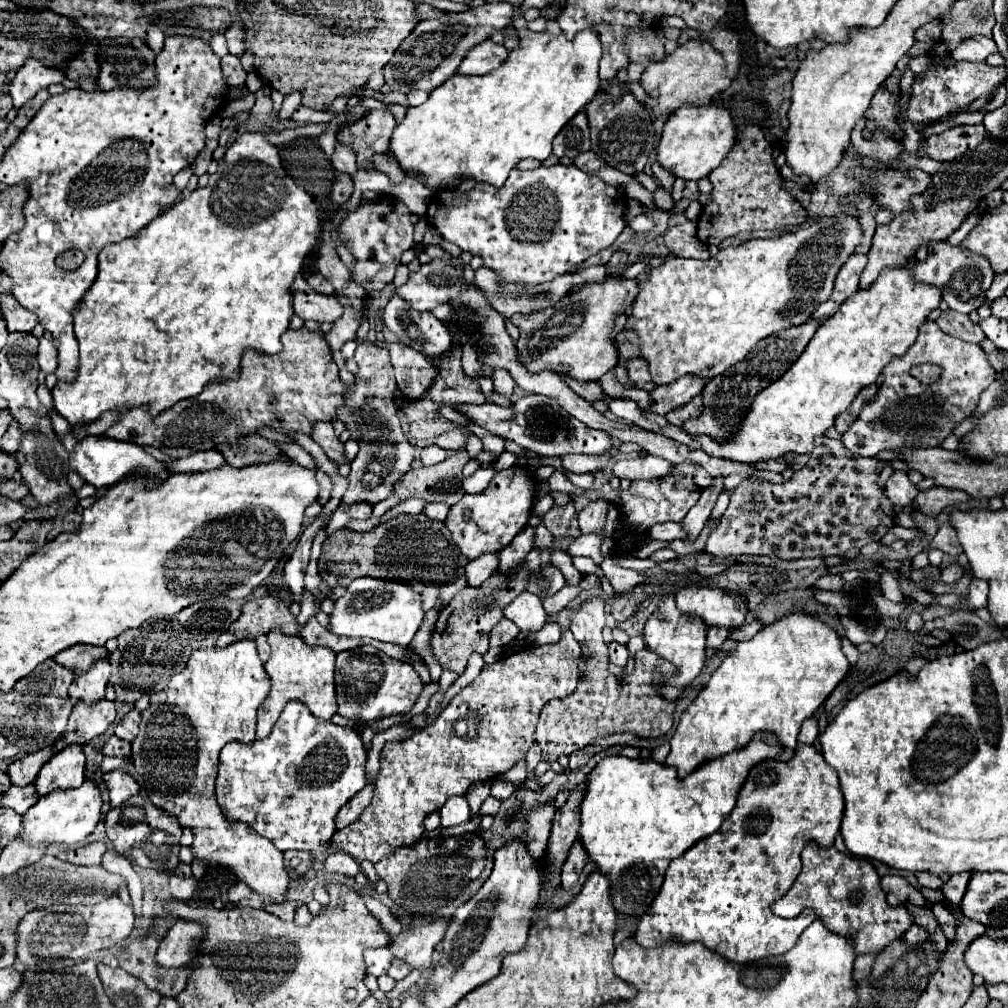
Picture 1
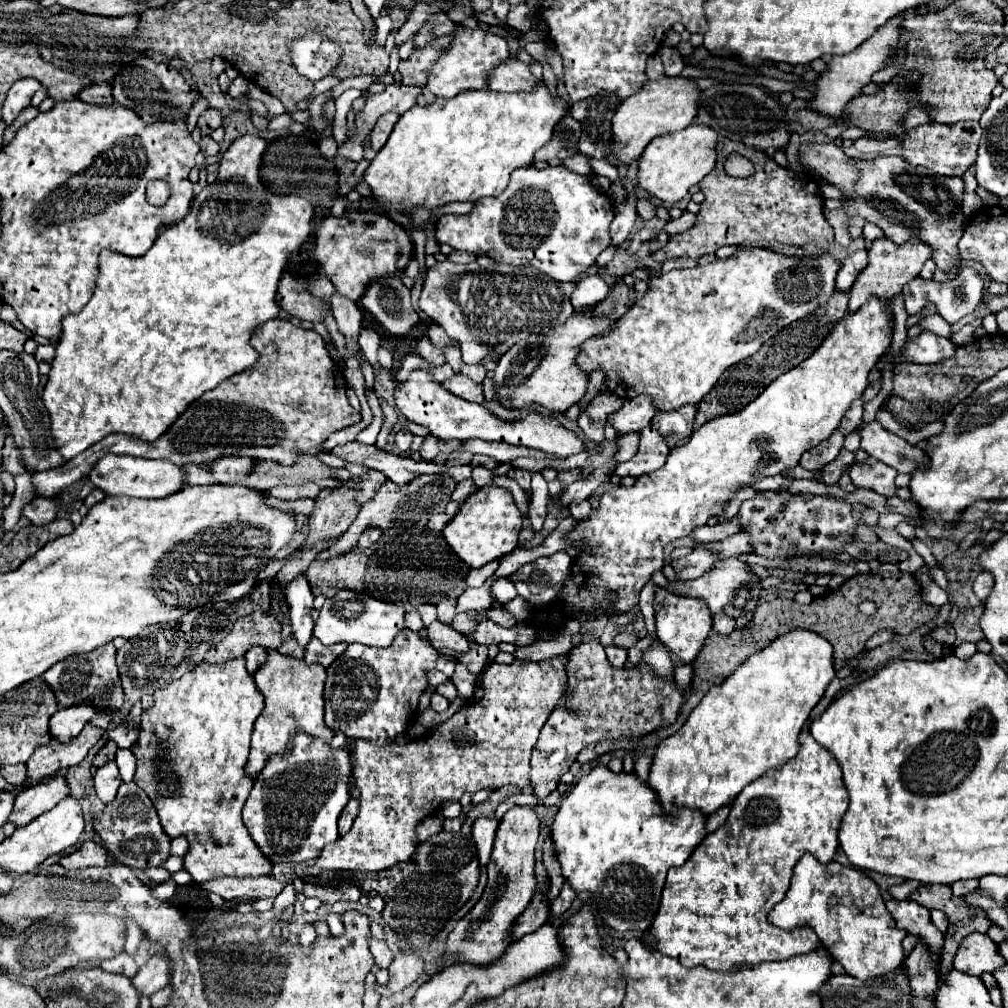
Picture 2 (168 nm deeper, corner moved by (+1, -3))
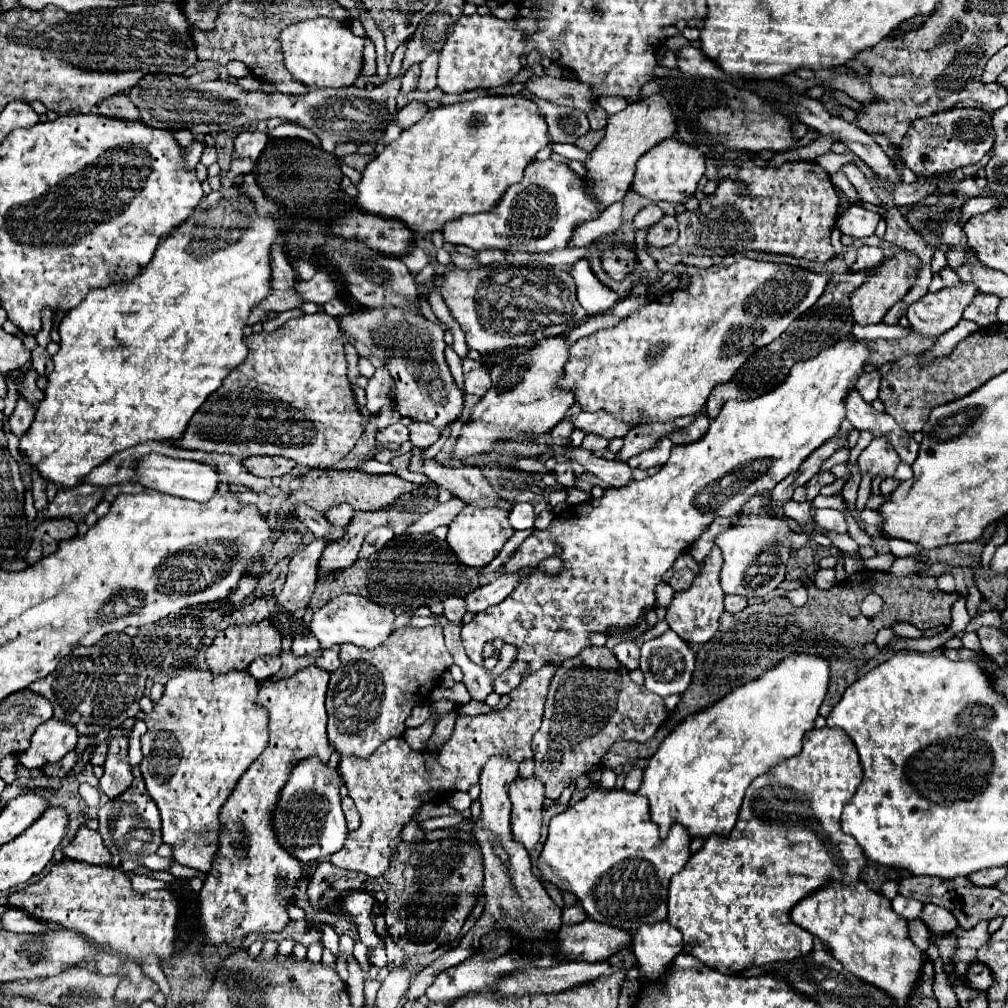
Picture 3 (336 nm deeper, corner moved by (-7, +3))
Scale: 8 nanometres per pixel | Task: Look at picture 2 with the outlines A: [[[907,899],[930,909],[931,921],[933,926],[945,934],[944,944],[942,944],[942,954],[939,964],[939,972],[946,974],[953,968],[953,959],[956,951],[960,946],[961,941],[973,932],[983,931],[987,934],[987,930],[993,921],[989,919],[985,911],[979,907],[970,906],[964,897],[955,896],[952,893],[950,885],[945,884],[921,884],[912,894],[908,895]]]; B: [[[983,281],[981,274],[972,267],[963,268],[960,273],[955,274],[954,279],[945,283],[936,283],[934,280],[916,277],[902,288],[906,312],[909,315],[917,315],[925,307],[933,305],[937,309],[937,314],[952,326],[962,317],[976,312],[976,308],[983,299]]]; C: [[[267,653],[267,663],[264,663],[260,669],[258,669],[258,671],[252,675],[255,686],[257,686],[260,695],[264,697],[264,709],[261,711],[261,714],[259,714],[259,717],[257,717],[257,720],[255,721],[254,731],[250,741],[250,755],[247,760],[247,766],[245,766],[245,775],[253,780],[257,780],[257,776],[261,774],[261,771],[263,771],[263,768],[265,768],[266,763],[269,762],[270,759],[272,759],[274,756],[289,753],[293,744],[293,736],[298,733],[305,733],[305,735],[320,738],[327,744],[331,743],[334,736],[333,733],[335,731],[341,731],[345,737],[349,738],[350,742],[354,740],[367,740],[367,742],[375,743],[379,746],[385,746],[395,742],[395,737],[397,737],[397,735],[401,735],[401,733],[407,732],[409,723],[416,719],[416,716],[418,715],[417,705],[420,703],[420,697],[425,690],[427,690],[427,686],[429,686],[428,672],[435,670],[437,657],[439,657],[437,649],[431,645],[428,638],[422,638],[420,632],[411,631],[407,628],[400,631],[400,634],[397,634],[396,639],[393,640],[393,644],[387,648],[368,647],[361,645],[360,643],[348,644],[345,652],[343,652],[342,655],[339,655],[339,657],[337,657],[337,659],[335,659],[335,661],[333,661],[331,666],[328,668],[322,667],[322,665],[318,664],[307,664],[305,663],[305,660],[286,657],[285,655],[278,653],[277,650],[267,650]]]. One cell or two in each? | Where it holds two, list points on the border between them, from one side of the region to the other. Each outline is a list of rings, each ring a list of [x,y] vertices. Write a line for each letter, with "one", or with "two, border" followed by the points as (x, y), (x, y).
A: two, border (930, 910), (937, 909), (945, 915), (947, 929), (943, 933)
B: one
C: two, border (326, 668), (322, 690), (323, 720), (333, 732)

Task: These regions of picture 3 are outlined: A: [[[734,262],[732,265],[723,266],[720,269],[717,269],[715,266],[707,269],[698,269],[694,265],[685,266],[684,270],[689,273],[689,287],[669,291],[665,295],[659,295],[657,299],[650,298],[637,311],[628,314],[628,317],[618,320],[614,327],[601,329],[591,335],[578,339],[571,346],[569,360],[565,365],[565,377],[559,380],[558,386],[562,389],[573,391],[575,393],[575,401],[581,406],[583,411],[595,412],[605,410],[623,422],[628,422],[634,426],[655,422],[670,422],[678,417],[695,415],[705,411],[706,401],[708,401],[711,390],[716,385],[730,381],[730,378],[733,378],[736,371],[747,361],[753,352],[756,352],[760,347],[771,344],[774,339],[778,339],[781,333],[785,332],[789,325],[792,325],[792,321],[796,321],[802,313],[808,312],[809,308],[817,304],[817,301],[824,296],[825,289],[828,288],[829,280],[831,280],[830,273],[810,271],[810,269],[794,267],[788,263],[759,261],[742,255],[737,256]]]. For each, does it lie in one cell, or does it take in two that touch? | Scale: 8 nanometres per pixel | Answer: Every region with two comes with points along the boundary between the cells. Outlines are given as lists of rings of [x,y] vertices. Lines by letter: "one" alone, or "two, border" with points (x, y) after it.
A: one

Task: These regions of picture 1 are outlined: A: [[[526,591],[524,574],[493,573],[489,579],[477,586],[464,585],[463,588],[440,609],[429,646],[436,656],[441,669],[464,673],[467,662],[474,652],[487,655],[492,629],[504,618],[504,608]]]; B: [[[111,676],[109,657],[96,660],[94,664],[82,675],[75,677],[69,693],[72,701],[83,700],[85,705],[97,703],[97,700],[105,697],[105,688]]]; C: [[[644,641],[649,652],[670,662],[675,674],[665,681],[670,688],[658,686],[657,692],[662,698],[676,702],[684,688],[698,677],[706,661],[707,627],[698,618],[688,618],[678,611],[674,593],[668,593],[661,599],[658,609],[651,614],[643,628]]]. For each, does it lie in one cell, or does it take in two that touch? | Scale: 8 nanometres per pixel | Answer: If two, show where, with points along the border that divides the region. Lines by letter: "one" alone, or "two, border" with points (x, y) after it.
A: one
B: one
C: one

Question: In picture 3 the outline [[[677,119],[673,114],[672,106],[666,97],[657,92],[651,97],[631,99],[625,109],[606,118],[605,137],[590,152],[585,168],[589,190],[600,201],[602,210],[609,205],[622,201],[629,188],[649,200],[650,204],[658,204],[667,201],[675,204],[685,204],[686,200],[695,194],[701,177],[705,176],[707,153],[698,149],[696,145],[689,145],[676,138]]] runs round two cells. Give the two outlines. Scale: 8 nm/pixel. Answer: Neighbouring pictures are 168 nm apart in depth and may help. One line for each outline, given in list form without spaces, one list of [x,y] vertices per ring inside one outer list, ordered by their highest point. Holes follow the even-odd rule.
[[[661,92],[651,97],[631,99],[625,109],[606,118],[605,137],[597,148],[590,152],[590,157],[584,164],[587,169],[585,182],[588,182],[591,194],[600,201],[602,210],[625,198],[641,157],[657,143],[676,136],[676,133],[677,119],[672,106]]]
[[[676,136],[668,137],[649,149],[637,162],[631,188],[648,199],[650,204],[658,204],[660,201],[685,204],[686,200],[695,194],[701,177],[705,176],[706,158],[707,153],[696,145],[679,141]]]

